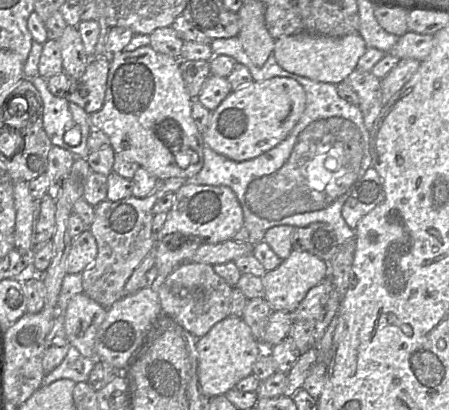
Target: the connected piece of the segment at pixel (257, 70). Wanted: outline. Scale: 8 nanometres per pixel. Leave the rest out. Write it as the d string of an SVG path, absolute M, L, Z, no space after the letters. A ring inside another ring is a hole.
M238 36L213 39L209 45L214 55L230 56L246 66L254 81L273 77L296 80L305 90L306 108L286 139L253 159L233 161L205 145L203 166L191 181L231 188L242 207L244 221L257 224L264 231L283 224L306 227L323 222L334 229L339 245L354 240L355 231L344 220L342 206L355 182L372 167L369 129L359 107L343 100L334 84L314 81L284 70L273 53L262 67L255 66Z

